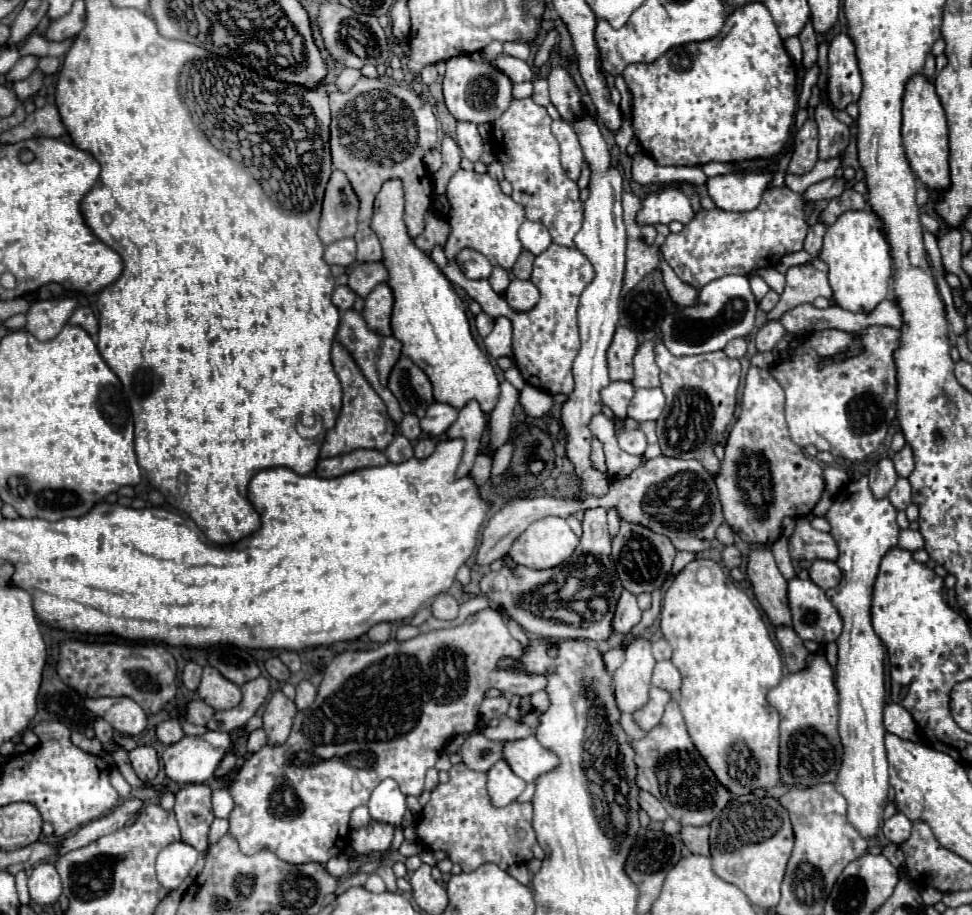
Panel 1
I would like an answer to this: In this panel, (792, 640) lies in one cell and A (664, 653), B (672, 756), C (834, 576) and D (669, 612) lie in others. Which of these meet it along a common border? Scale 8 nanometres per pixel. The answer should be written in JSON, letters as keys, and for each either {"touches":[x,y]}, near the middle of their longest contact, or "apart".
{"A":"apart","B":"apart","C":"apart","D":{"touches":[778,649]}}

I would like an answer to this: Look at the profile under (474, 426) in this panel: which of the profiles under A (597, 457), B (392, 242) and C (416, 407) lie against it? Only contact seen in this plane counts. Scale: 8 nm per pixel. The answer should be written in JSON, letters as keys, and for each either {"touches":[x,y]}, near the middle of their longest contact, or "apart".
{"A":"apart","B":{"touches":[478,403]},"C":"apart"}

